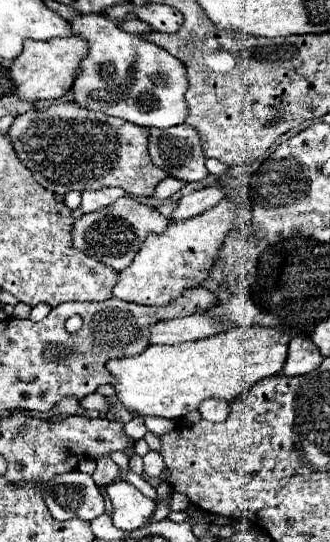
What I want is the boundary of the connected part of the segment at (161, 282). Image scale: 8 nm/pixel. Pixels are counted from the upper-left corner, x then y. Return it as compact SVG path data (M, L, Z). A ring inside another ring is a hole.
M223 199L219 205L197 217L171 221L161 235L147 235L143 249L135 255L133 263L119 273L119 279L113 287L113 297L139 305L167 305L179 297L183 289L197 287L207 277L223 237L237 219L239 209L235 203Z

